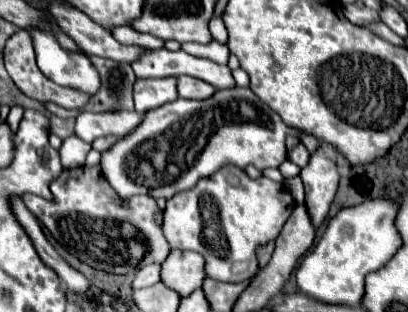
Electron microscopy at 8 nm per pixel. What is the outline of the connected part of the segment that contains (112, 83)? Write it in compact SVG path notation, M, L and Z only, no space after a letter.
M90 56L92 64L96 66L102 86L94 98L82 108L82 110L64 110L56 104L46 104L46 110L60 116L70 118L78 116L80 112L106 112L106 110L134 110L132 100L132 86L136 82L136 76L132 72L130 64L118 64L114 60L106 60L100 56Z

